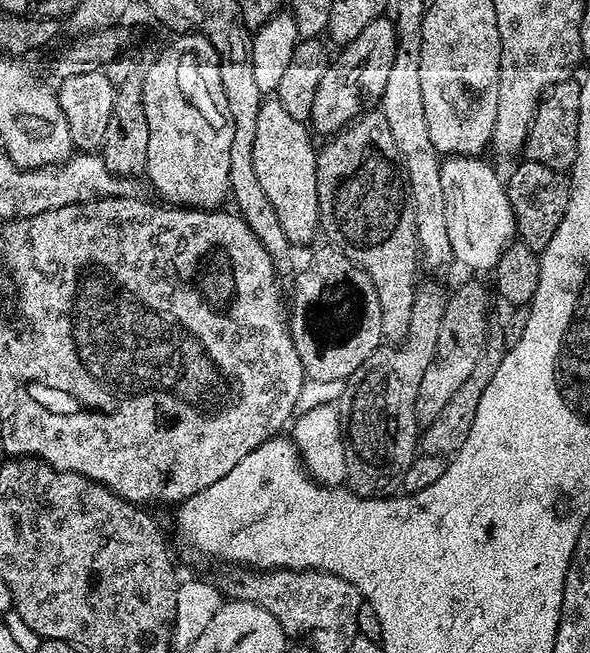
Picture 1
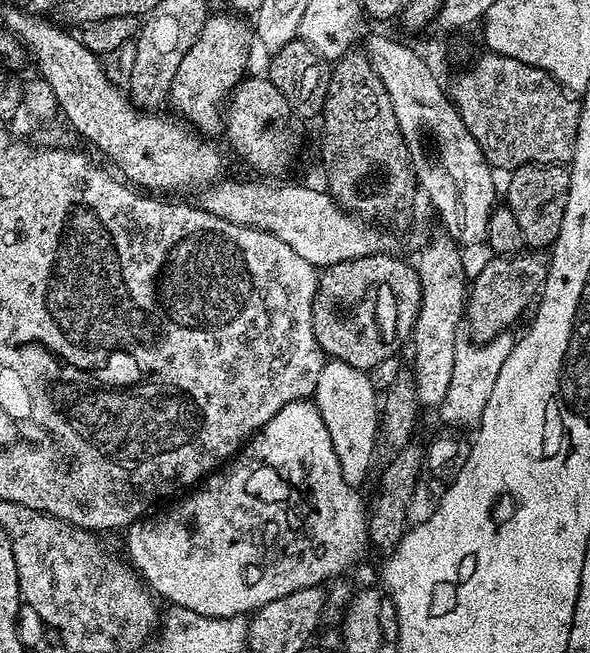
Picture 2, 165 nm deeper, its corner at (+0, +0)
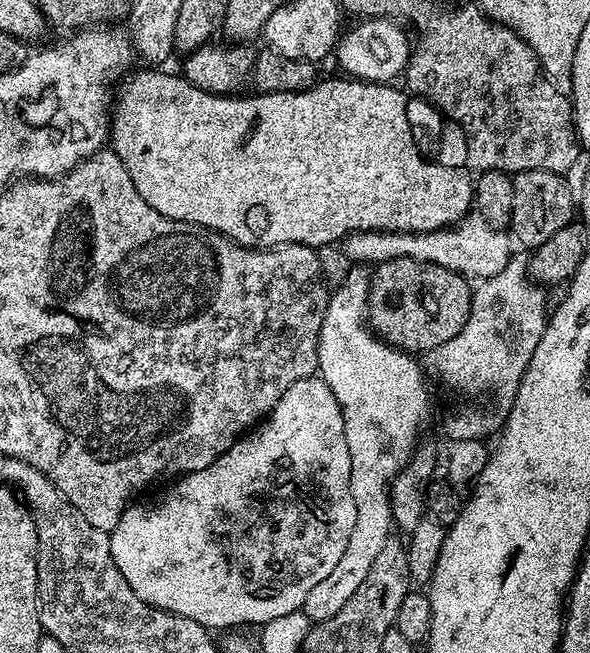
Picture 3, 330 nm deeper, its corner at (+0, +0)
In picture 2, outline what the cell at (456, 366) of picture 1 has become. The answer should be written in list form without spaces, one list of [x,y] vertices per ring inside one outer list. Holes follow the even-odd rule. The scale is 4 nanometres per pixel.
[[[519,254],[493,255],[491,259],[485,262],[484,269],[476,277],[471,277],[467,289],[466,326],[468,322],[471,339],[476,342],[487,342],[507,333],[511,324],[527,310],[528,303],[530,308],[542,291],[534,282],[522,282],[522,258]]]

